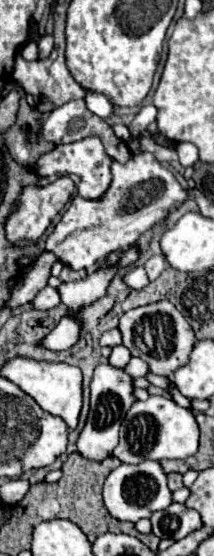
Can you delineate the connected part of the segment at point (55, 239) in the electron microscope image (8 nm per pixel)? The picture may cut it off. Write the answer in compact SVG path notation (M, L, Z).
M139 152L127 164L111 160L113 180L101 200L85 200L75 196L59 224L45 240L45 250L53 252L57 260L71 270L85 270L97 262L107 260L111 252L129 248L145 230L177 208L189 194L179 186L175 176L157 162L149 152Z

